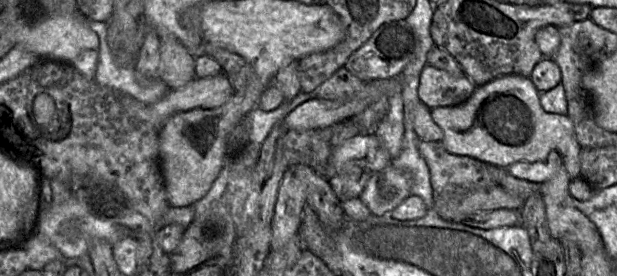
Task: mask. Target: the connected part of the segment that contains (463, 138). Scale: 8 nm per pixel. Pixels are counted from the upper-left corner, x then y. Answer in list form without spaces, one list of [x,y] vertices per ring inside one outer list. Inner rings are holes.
[[[504,76],[478,87],[468,101],[459,106],[430,110],[422,103],[417,104],[410,111],[410,121],[414,133],[421,141],[441,143],[448,152],[455,155],[507,168],[517,162],[542,161],[551,151],[556,151],[563,158],[563,166],[570,179],[579,177],[581,176],[580,154],[583,148],[576,139],[573,123],[567,115],[544,111],[540,104],[540,94],[529,77]]]

